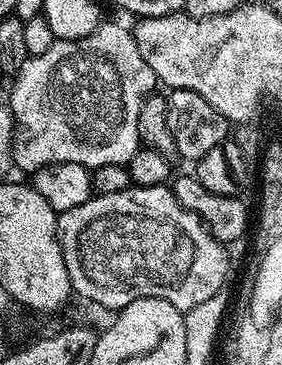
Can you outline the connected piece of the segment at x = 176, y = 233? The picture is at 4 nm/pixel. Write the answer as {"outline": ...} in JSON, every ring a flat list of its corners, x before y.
{"outline":[[160,184,159,186,147,186,139,188,130,186,118,193,103,193,90,196,87,202,83,202,83,206,75,206,71,210,60,213,57,217,58,241,61,243,63,260,66,262,67,274,70,275,72,291,83,299,87,300,90,305,95,306,98,300,105,300,105,296,97,296,97,280,101,280,101,284,105,284,105,292,109,292,109,310,120,310,128,305,125,300,135,302,133,296,137,296,137,292,157,292,157,298,169,296,167,302,171,302,171,306,176,304,189,304,189,300,202,300,204,305,208,305,212,301,212,296,220,290,225,284,225,279,229,276,229,256,226,245,221,244,216,238,209,233,205,223,198,218,191,210,187,210,175,198,172,187]]}

